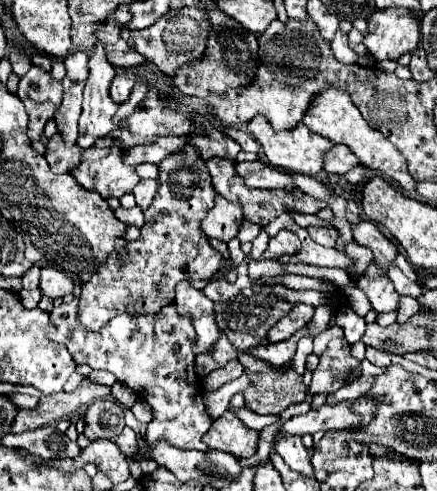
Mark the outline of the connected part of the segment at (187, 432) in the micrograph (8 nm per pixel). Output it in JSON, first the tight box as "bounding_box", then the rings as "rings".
{"bounding_box":[51,299,213,449],"rings":[[[73,299],[71,303],[53,307],[51,323],[57,327],[55,335],[51,337],[71,351],[77,365],[111,371],[119,383],[127,385],[137,397],[151,405],[153,421],[145,431],[145,441],[149,445],[165,441],[177,449],[209,449],[201,437],[207,433],[213,421],[205,411],[201,385],[197,385],[195,355],[191,351],[195,331],[191,327],[191,319],[187,319],[187,315],[181,317],[175,311],[175,305],[163,307],[159,315],[117,315],[99,331],[91,331],[79,323],[77,299]]]}

